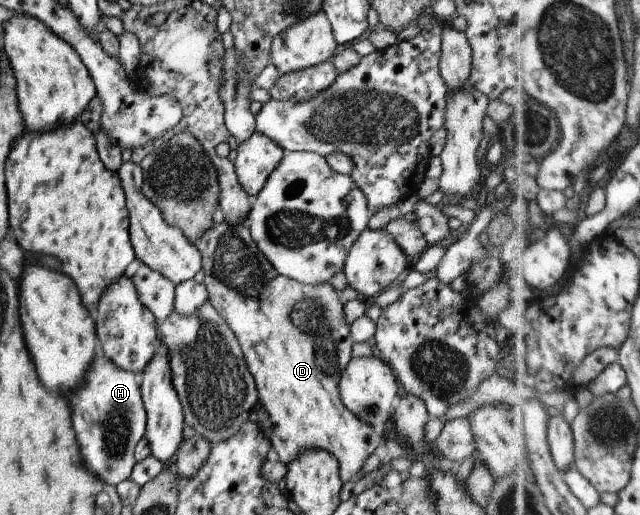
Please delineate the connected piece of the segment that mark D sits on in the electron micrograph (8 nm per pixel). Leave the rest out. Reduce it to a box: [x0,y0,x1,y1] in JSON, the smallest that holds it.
[194,216,385,482]

